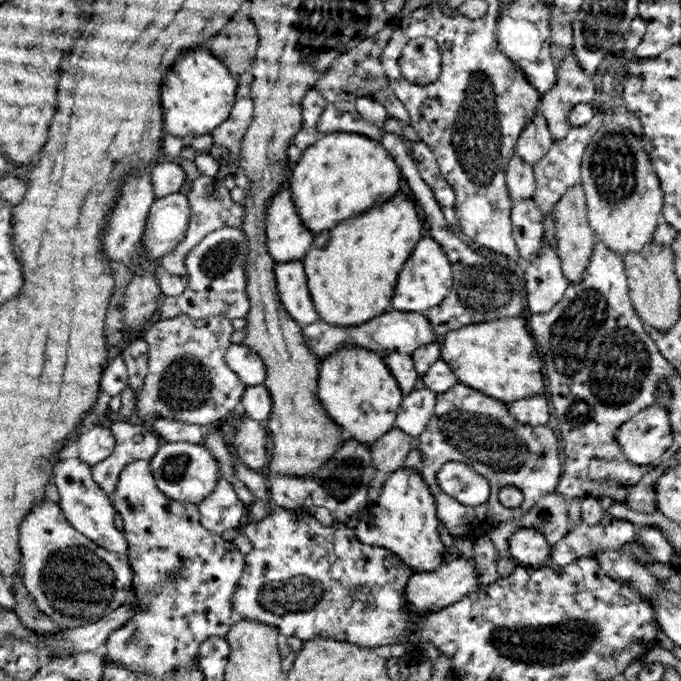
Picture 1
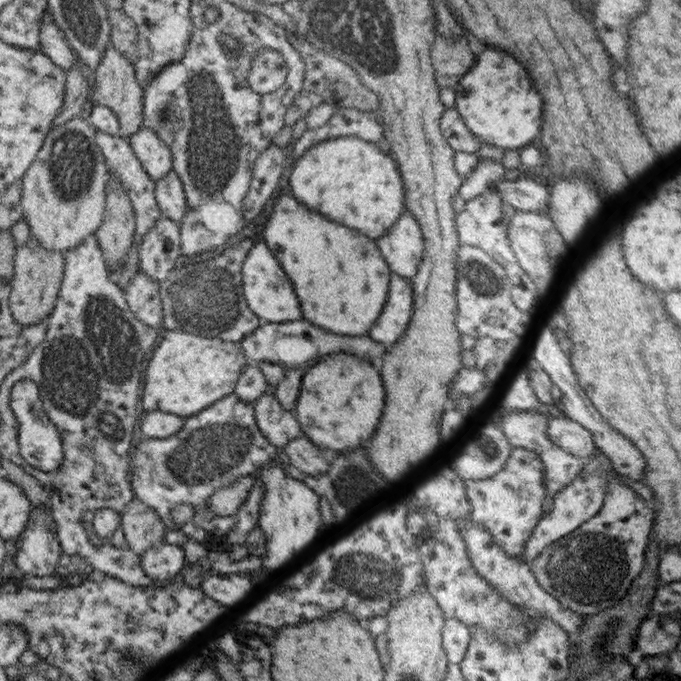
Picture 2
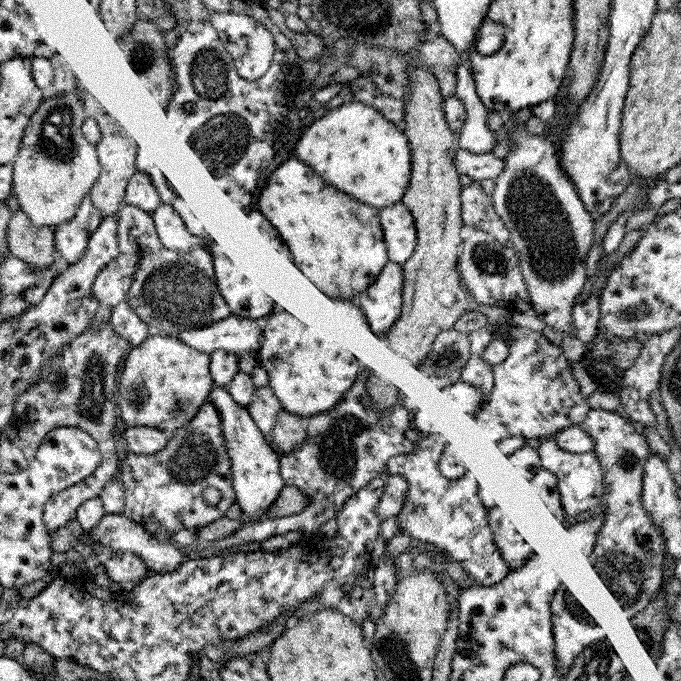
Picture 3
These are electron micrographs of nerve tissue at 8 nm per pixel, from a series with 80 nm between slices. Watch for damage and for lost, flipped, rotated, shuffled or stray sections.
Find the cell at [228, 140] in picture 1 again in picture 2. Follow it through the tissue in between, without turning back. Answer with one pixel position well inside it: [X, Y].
[459, 137]

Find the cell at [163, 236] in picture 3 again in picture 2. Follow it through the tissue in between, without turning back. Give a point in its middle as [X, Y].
[170, 195]

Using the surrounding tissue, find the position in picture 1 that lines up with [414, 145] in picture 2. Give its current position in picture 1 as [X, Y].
[276, 135]

